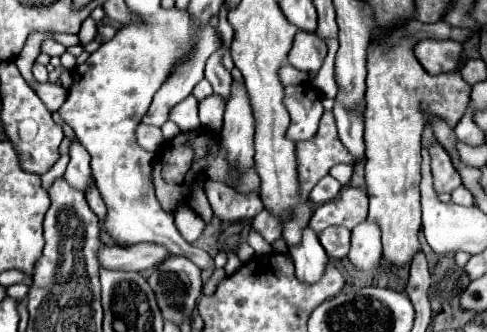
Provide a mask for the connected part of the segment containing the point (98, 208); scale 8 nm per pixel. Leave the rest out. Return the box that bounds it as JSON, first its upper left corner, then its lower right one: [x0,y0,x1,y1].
[86,187,106,219]

